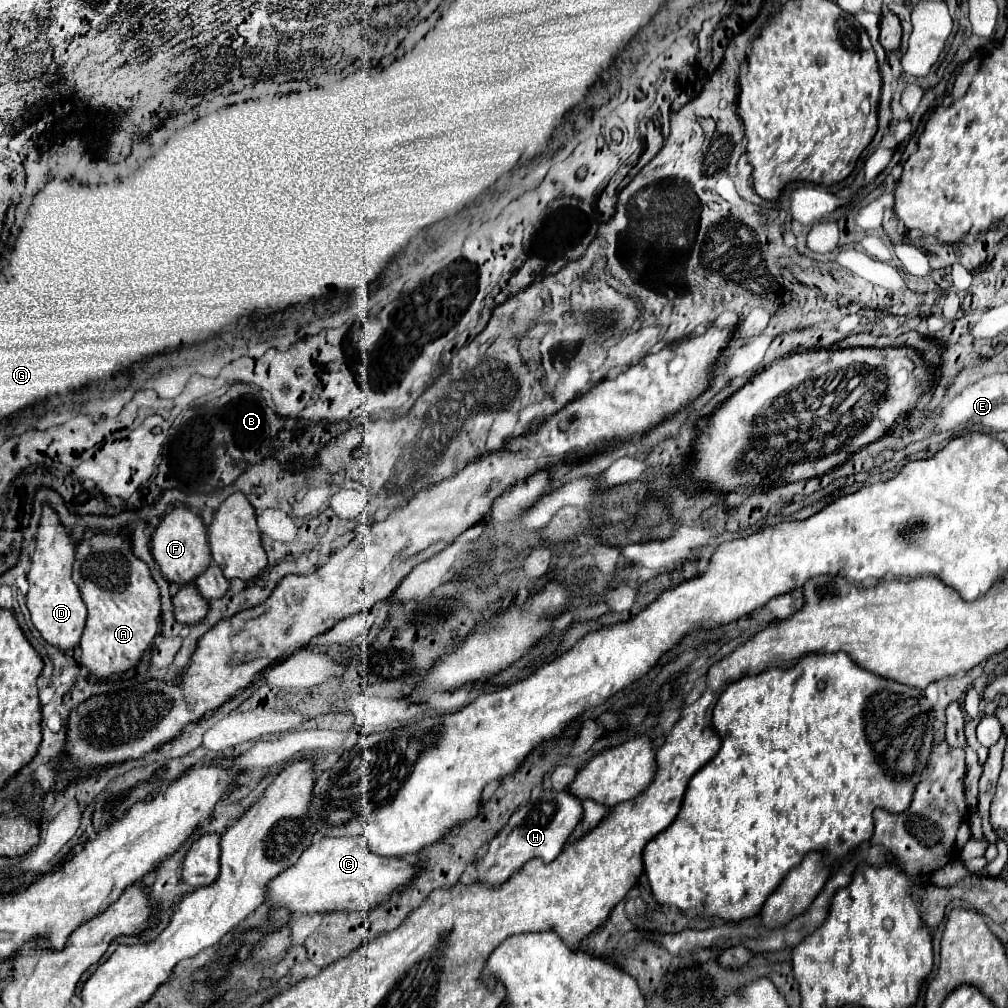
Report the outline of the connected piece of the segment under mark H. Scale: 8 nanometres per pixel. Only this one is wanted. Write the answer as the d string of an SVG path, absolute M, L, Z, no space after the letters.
M544 790L538 800L522 804L510 818L510 822L492 838L488 844L488 852L476 860L478 882L488 886L498 886L506 882L514 872L518 872L528 860L542 858L544 862L552 862L560 850L564 848L568 836L580 824L584 814L582 802L564 790Z

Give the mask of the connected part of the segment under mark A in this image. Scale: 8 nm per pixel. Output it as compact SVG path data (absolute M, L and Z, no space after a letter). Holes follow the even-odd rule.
M94 534L76 548L74 582L88 608L80 640L82 664L96 680L106 680L134 668L152 646L160 624L160 592L146 562L132 554L132 546L124 538ZM98 582L108 582L108 588Z

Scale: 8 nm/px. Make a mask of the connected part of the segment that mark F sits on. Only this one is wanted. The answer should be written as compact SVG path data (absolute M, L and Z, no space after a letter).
M174 508L158 524L158 528L156 528L154 536L152 536L150 548L152 548L154 560L158 562L158 568L160 568L162 576L168 582L174 582L178 586L192 584L194 578L198 578L198 574L202 574L202 570L212 564L206 526L204 526L202 518L198 514L194 514L190 508Z

